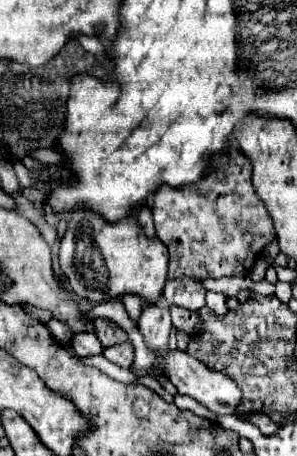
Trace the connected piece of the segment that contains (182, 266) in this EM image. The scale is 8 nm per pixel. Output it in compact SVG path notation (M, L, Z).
M229 147L229 163L225 167L209 167L205 177L193 185L171 187L161 185L153 195L153 219L157 237L169 249L169 279L207 279L207 277L225 277L225 275L247 275L257 261L259 253L275 237L273 221L269 219L267 207L261 203L253 183L251 183L251 161L243 155L241 149Z

